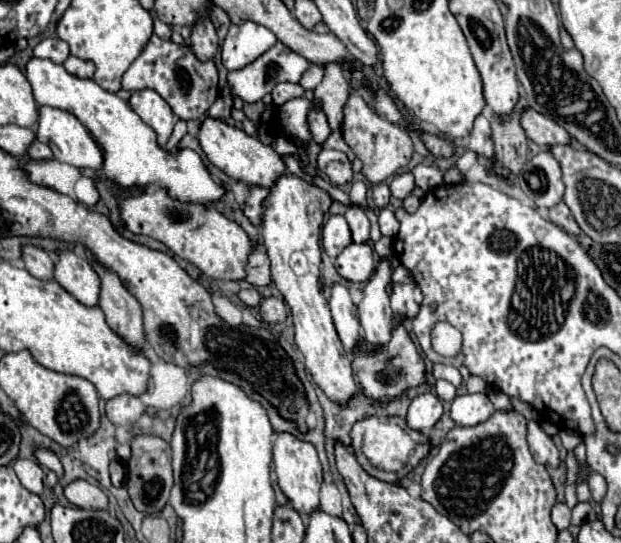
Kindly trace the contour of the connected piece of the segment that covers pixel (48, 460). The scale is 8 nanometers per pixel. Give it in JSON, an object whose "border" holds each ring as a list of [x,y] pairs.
{"border":[[[37,448],[37,450],[35,450],[35,458],[37,458],[37,462],[39,462],[41,466],[53,470],[57,476],[63,474],[63,466],[61,466],[59,458],[57,458],[53,452],[49,452],[47,448]]]}

